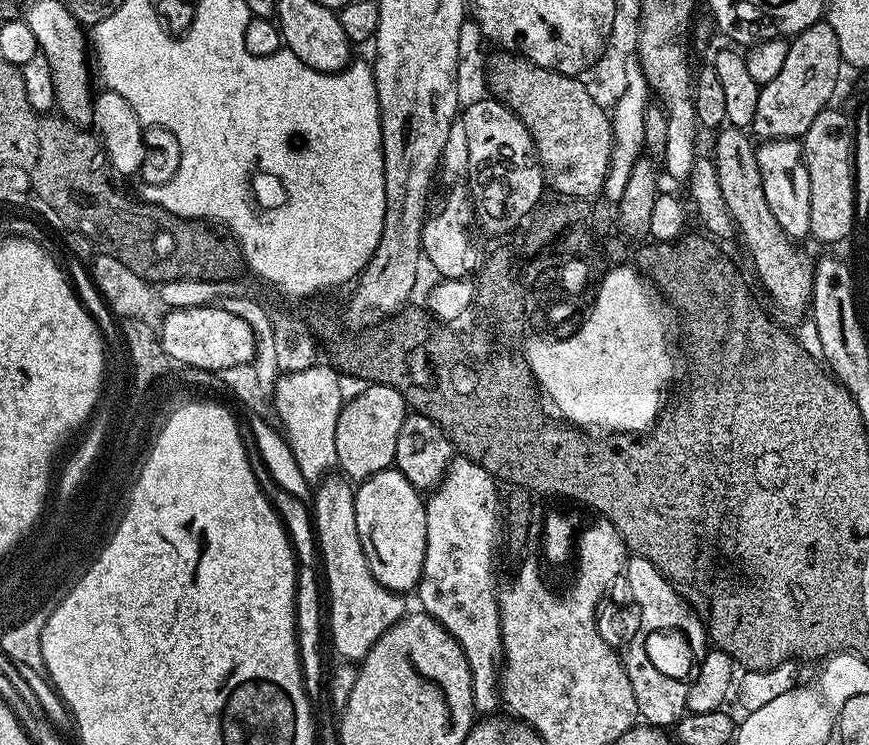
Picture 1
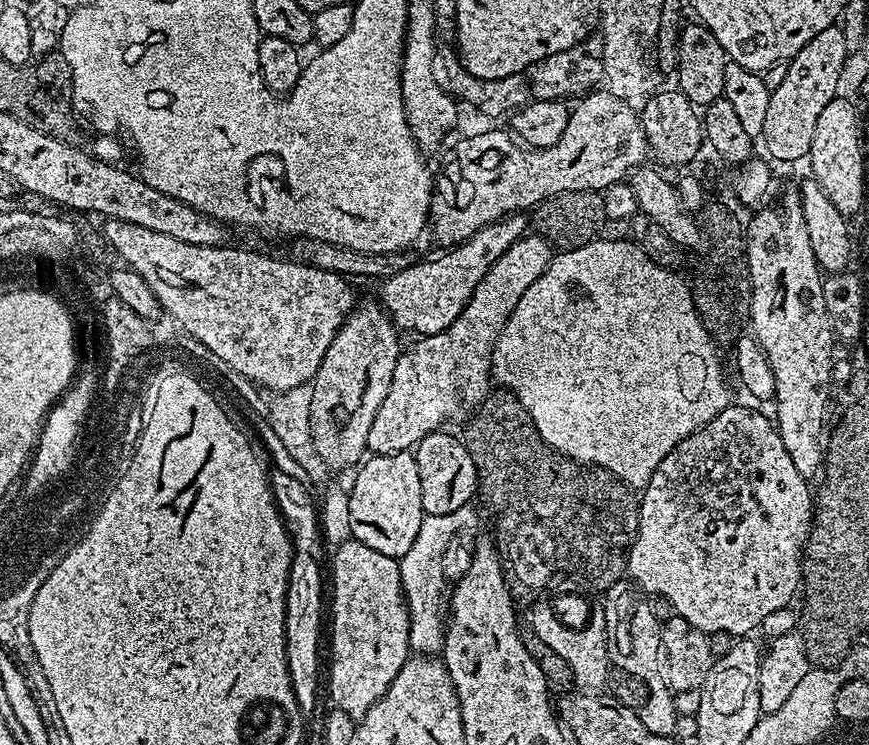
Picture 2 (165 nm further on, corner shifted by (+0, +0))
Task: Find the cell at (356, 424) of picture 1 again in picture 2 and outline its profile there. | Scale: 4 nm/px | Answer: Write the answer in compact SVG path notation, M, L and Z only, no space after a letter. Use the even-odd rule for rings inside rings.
M525 234L520 237L490 270L486 270L486 278L478 282L470 302L454 318L446 330L442 330L433 336L417 339L413 348L405 347L401 351L398 362L394 366L394 378L390 382L390 394L382 398L382 406L378 406L378 414L374 414L374 426L370 426L367 451L369 453L385 456L386 454L398 454L415 449L422 438L431 432L439 432L451 416L456 416L460 408L475 409L488 397L488 393L494 384L492 375L492 345L496 343L514 306L518 306L518 298L534 286L534 282L543 272L547 272L548 264L554 255L554 248L549 241L539 234Z

